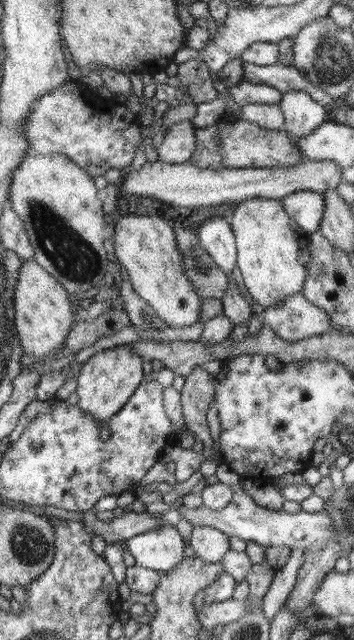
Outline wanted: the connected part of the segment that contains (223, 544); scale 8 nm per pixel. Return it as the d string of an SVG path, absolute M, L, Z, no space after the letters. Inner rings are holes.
M194 526L188 546L190 553L210 564L218 564L230 550L230 537L216 528Z

